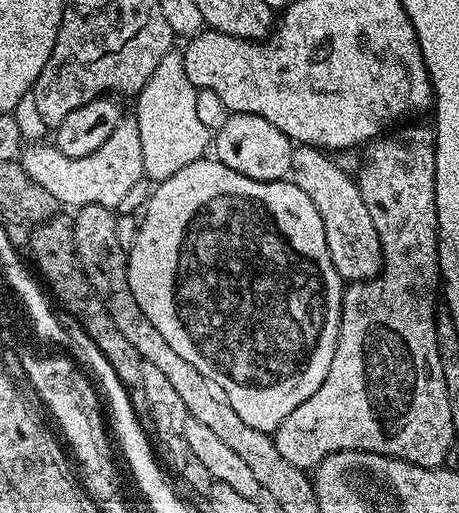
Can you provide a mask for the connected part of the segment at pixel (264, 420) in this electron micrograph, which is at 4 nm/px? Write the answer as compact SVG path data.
M202 157L191 165L179 169L171 177L160 180L152 188L149 202L140 216L140 227L134 245L127 252L129 260L129 288L135 293L135 301L139 301L139 309L147 313L151 325L163 333L163 338L171 344L171 349L191 361L203 377L207 377L231 400L235 413L251 425L251 429L276 432L278 425L287 418L294 409L299 409L311 393L323 385L327 377L327 369L331 369L331 357L335 357L339 325L341 324L341 293L343 280L341 274L329 256L327 241L323 233L323 221L319 217L319 209L311 205L311 197L303 193L291 181L255 181L251 177L243 177L243 173L235 173L235 169L227 169L227 165L217 162L213 157Z

